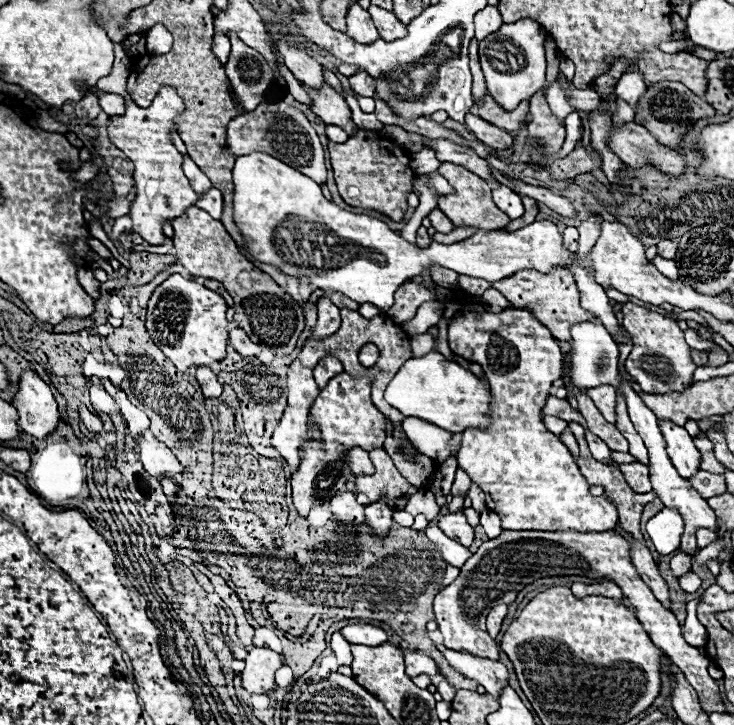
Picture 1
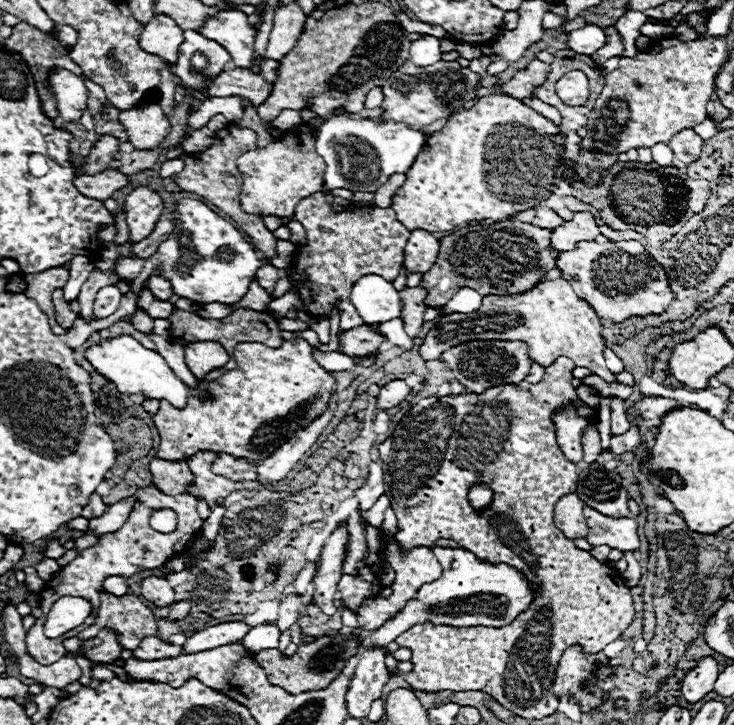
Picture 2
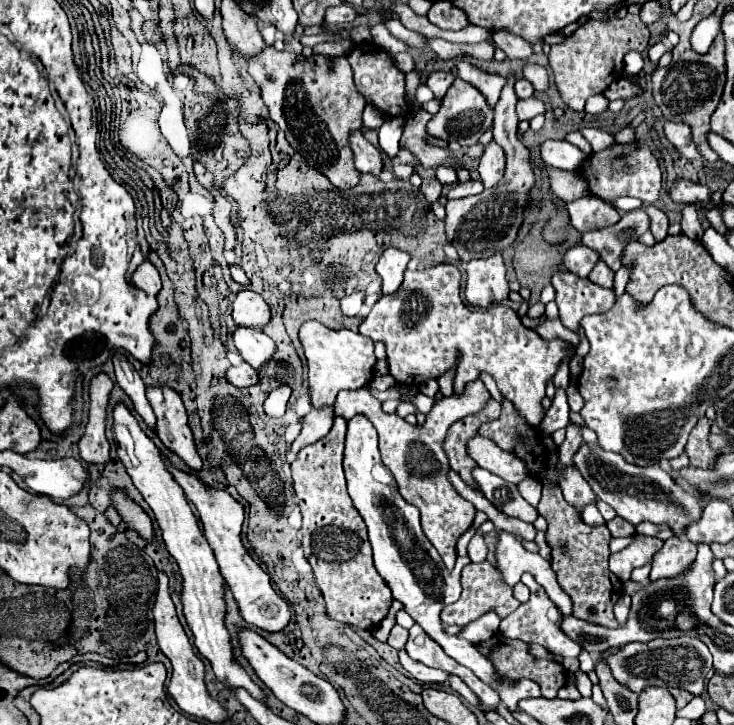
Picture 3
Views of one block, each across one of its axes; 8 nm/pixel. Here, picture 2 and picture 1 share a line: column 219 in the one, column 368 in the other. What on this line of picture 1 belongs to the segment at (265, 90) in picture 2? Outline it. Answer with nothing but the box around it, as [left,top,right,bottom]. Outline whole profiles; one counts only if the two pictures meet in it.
[348,70,374,96]

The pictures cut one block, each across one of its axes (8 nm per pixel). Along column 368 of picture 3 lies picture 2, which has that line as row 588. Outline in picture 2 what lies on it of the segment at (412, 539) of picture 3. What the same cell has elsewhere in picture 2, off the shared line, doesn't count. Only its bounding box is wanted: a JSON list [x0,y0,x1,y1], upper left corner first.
[362,548,536,648]

